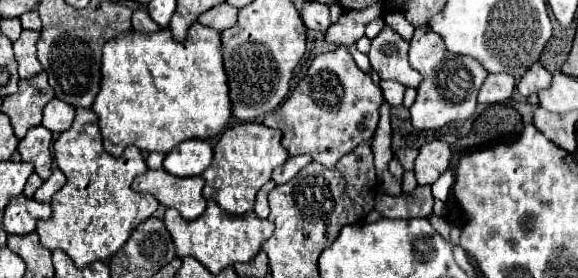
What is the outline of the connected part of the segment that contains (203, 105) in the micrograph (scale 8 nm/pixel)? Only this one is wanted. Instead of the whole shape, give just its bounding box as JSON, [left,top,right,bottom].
[92,22,232,156]

